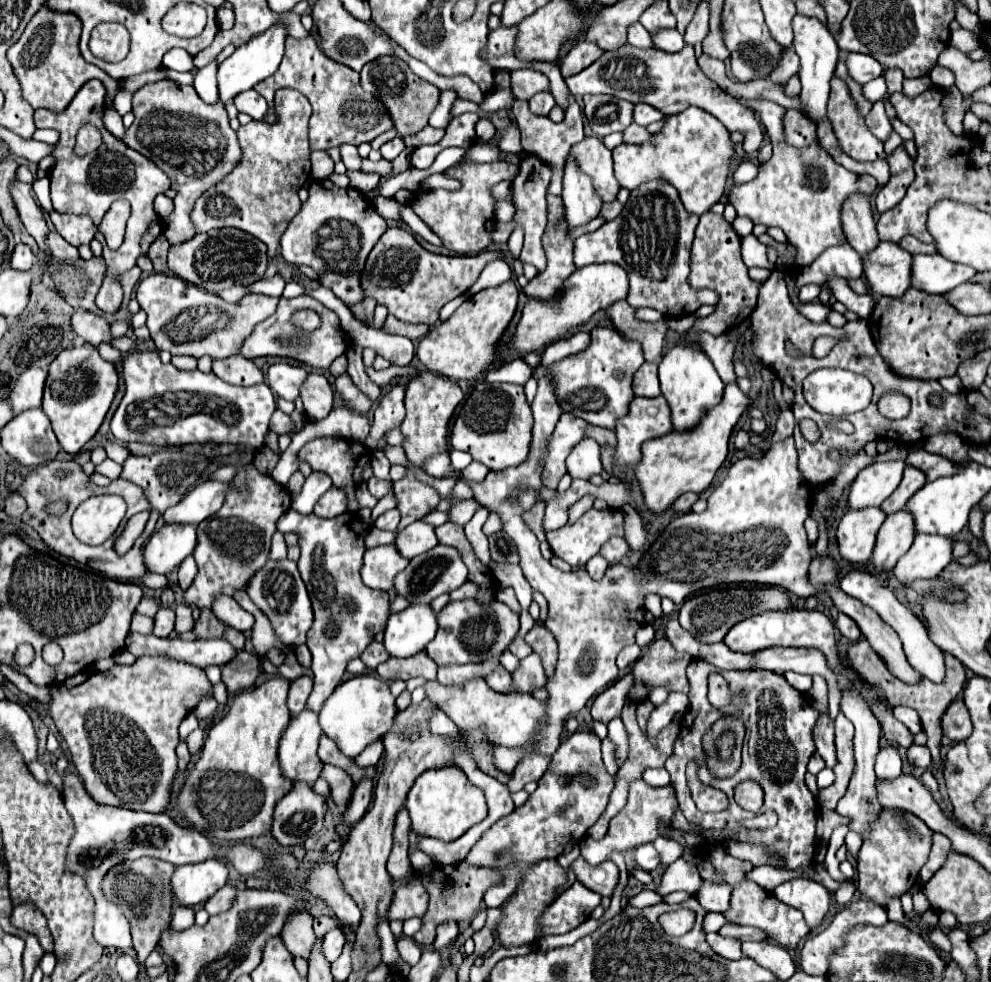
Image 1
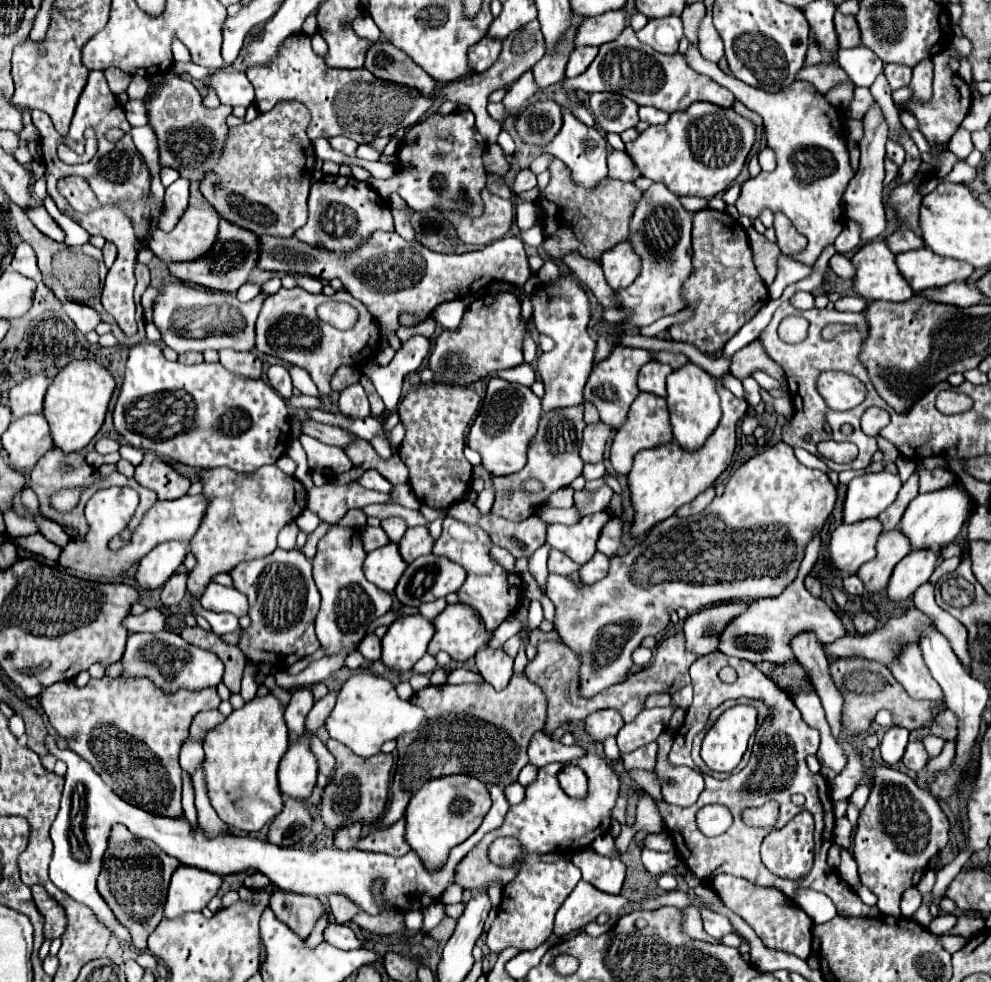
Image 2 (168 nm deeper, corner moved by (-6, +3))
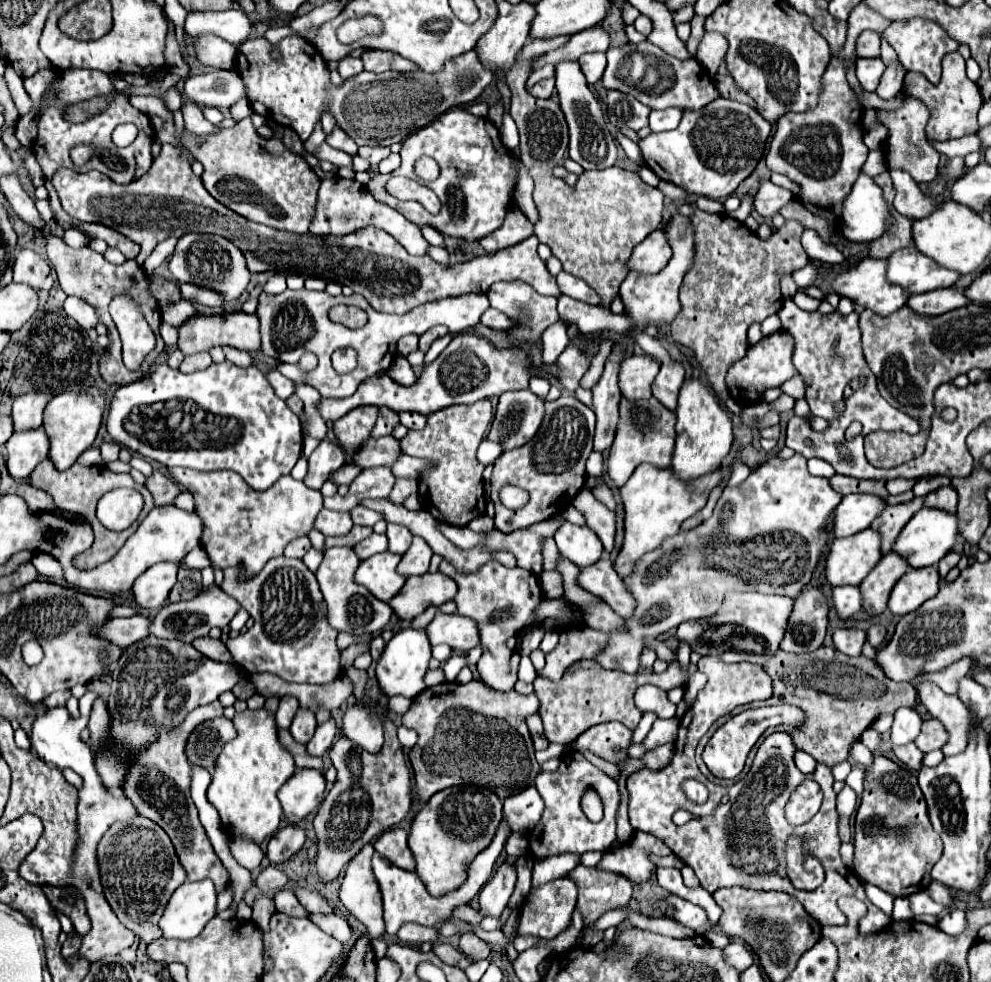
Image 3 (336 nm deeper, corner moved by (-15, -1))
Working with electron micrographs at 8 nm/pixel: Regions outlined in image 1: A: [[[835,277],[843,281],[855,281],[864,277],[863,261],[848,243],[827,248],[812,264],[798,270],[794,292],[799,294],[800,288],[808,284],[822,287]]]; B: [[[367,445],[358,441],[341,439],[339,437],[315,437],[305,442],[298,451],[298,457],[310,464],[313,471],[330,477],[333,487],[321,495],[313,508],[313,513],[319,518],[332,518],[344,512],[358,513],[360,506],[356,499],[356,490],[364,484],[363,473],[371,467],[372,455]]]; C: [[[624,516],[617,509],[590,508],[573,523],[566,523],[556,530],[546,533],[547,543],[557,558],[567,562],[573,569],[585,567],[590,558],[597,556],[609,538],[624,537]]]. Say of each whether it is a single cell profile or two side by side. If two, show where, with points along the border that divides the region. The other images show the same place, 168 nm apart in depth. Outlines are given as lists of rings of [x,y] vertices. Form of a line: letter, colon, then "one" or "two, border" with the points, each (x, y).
A: one
B: two, border (332, 487), (339, 488), (344, 493), (347, 510)
C: one

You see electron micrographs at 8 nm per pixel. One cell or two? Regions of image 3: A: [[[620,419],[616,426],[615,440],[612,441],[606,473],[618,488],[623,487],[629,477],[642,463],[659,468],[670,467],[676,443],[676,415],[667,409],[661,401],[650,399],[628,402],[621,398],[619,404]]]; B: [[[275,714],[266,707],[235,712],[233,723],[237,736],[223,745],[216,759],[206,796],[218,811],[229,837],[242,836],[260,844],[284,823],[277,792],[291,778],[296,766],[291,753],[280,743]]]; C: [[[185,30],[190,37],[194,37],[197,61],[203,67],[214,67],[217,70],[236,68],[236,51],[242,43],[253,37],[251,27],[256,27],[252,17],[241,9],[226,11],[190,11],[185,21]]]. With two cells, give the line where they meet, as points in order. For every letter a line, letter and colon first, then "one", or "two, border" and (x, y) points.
A: one
B: one
C: two, border (194, 37), (199, 33), (217, 34), (236, 48)

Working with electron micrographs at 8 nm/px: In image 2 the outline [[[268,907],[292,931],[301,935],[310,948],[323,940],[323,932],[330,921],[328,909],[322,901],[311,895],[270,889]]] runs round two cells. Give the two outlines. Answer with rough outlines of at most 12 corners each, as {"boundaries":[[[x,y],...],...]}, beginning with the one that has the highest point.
{"boundaries":[[[270,889],[268,907],[306,939],[324,906],[311,895]],[[324,908],[314,924],[312,932],[305,939],[310,948],[322,942],[323,932],[330,916]]]}

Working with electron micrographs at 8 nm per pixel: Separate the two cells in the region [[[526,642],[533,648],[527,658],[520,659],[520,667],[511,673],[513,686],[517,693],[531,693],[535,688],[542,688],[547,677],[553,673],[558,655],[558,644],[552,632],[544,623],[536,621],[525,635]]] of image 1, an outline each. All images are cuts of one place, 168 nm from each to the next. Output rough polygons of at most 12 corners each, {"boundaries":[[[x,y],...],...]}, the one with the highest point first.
{"boundaries":[[[542,621],[525,635],[540,655],[546,677],[556,666],[556,638]],[[539,654],[520,659],[511,673],[517,693],[531,693],[547,682]]]}

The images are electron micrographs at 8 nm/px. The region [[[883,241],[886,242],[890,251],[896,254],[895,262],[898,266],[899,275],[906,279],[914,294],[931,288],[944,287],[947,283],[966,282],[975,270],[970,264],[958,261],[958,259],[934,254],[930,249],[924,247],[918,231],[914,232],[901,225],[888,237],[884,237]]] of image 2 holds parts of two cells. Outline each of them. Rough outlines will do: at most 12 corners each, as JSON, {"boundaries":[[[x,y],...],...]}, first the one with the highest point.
{"boundaries":[[[901,225],[883,241],[894,254],[924,247],[918,231]],[[927,247],[896,254],[914,294],[966,282],[975,269]]]}

